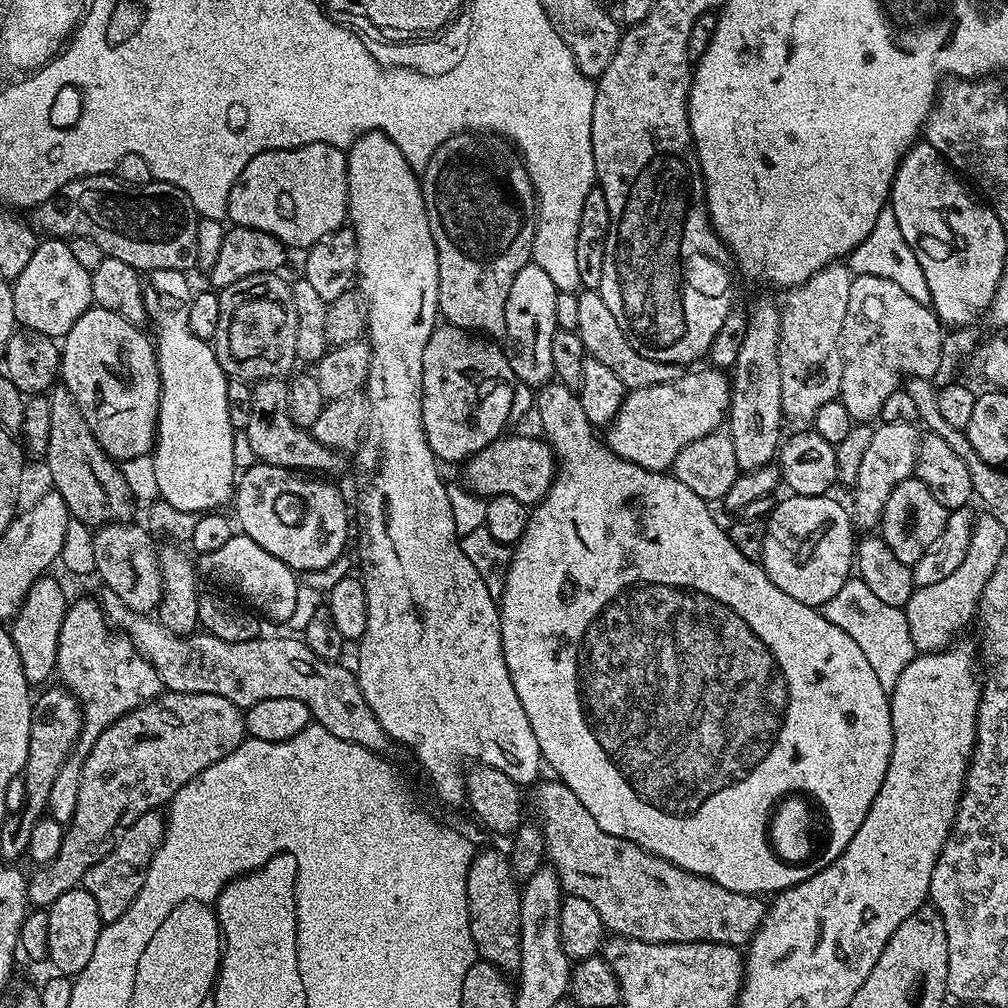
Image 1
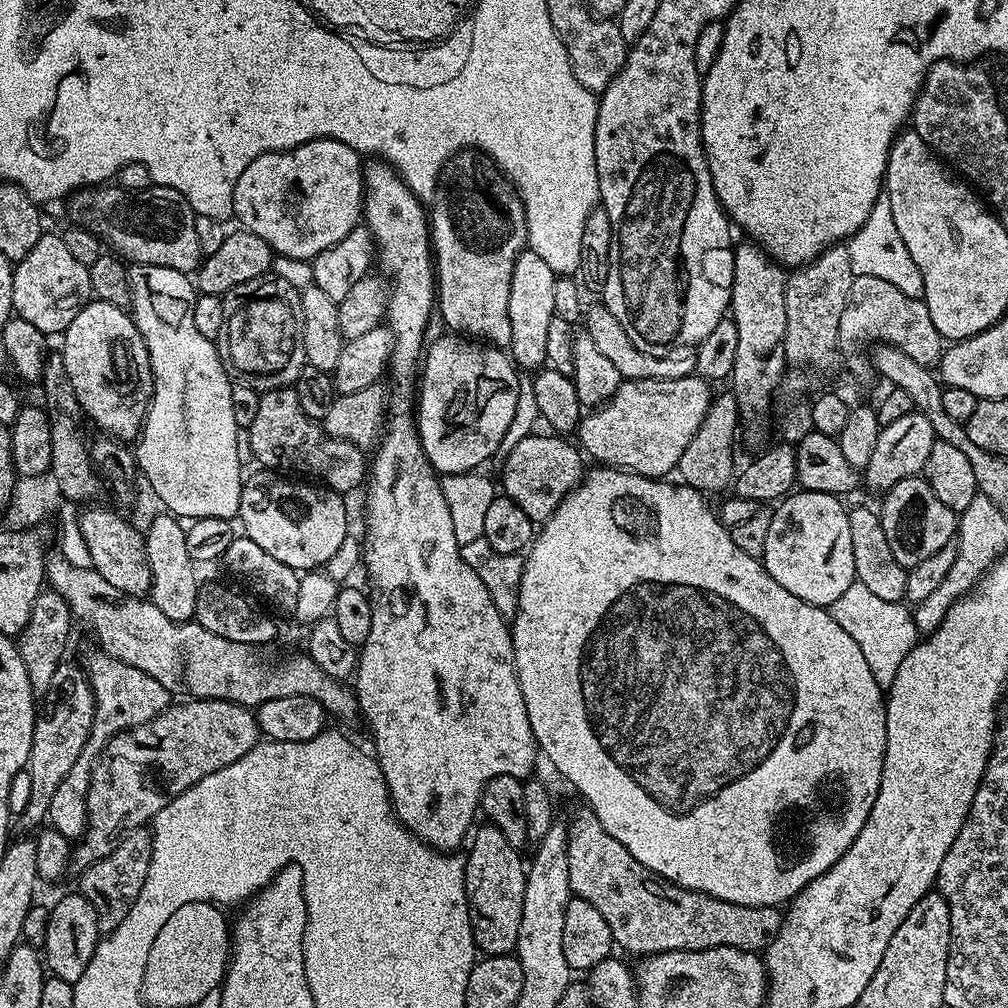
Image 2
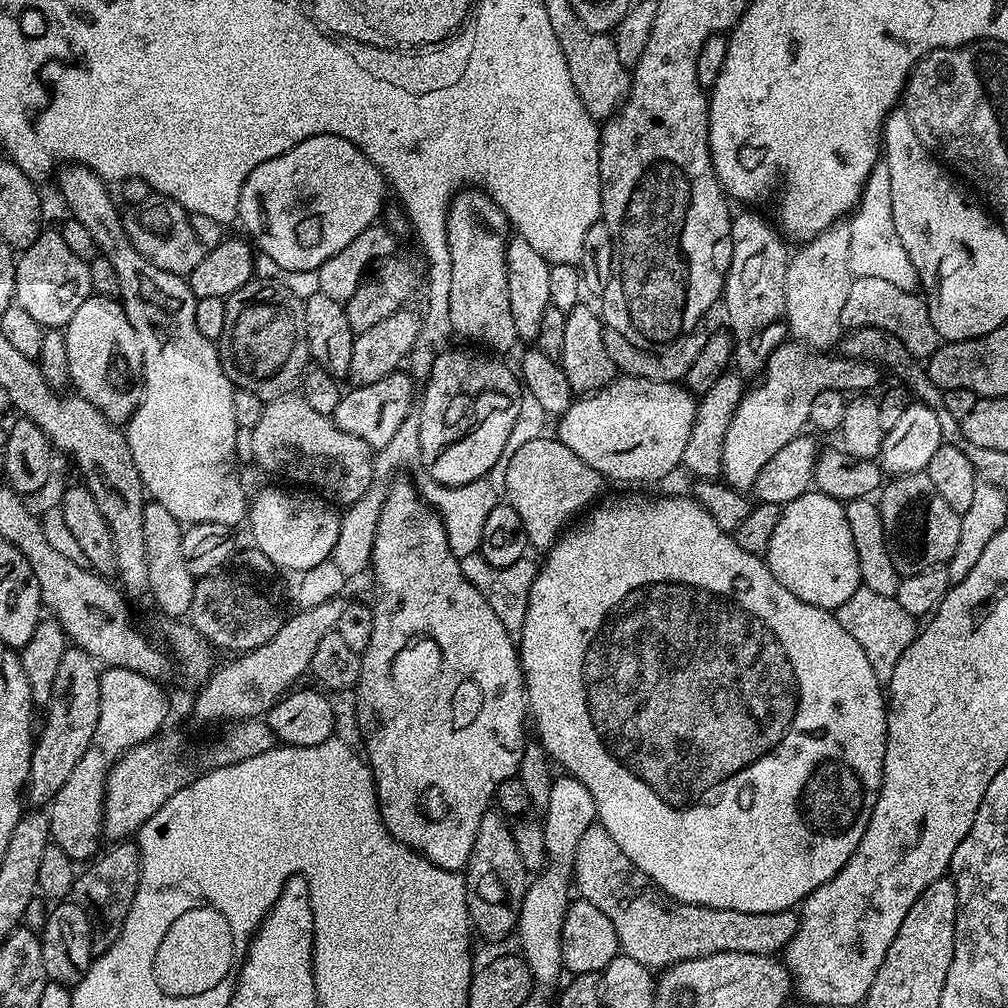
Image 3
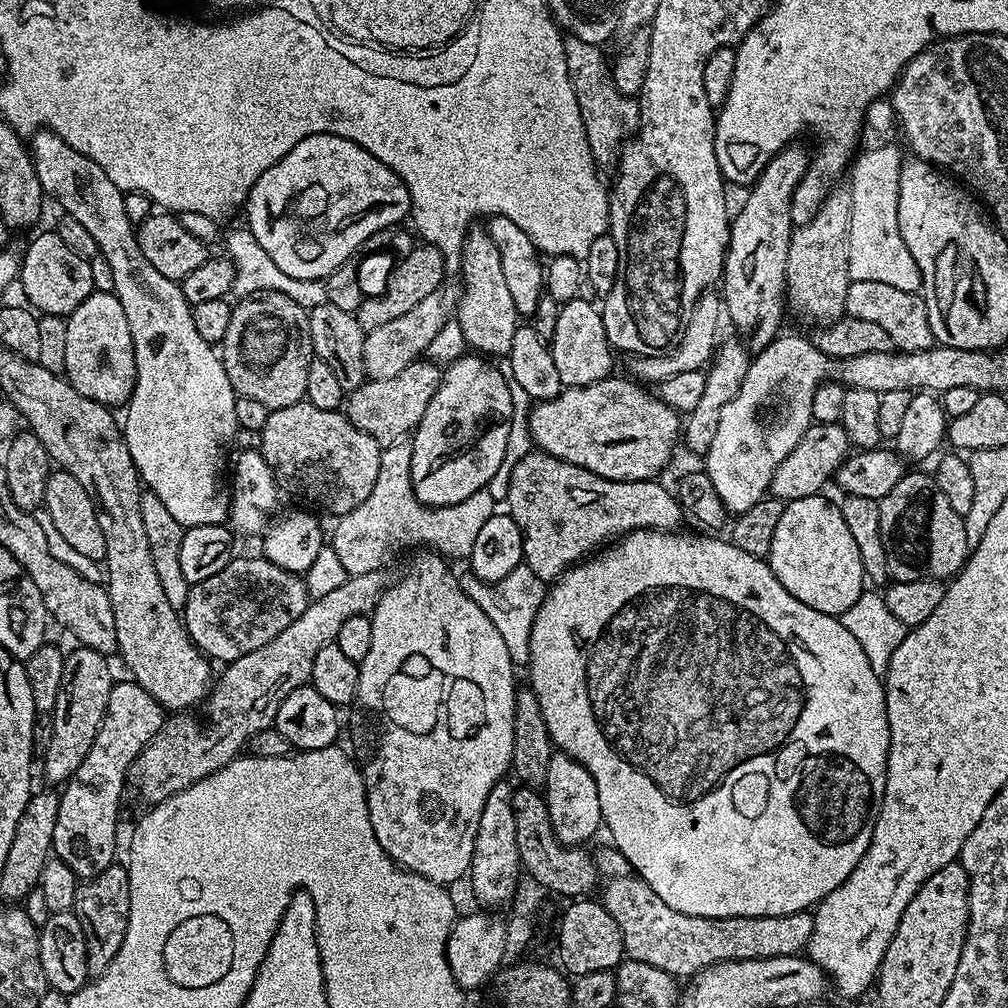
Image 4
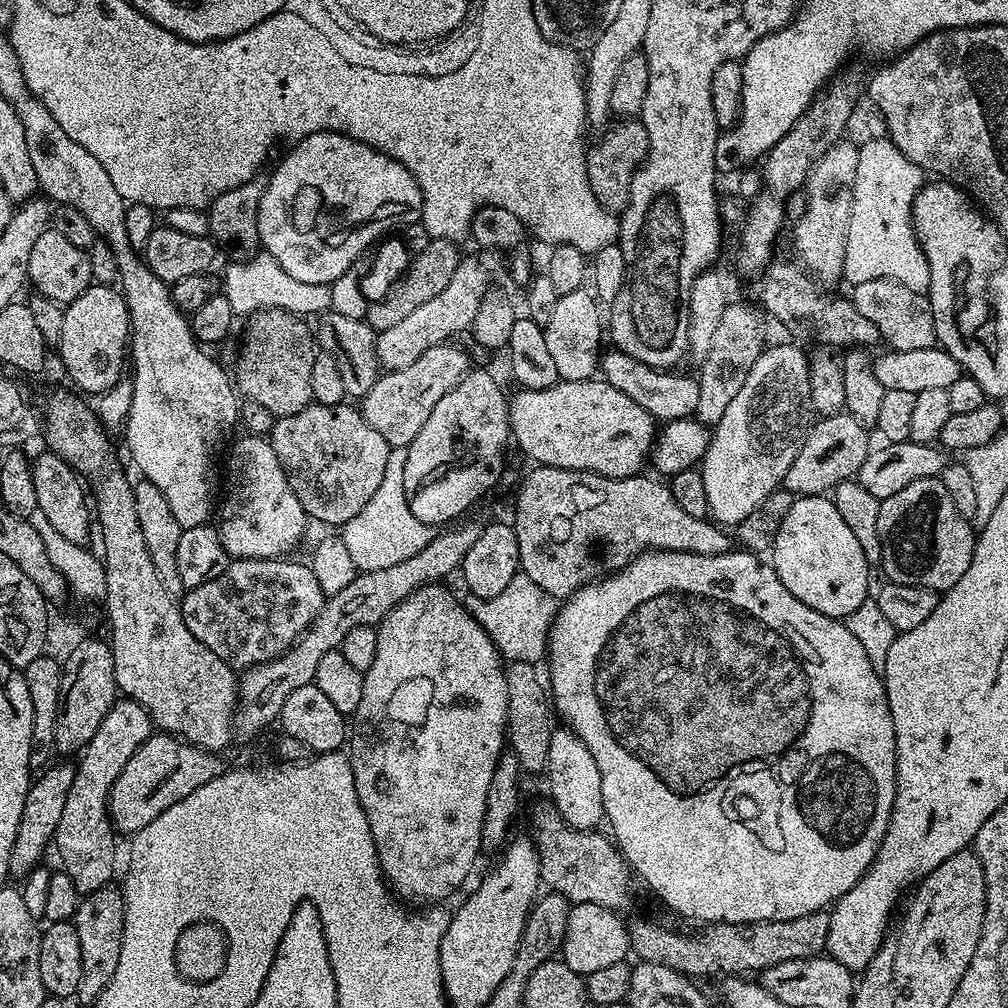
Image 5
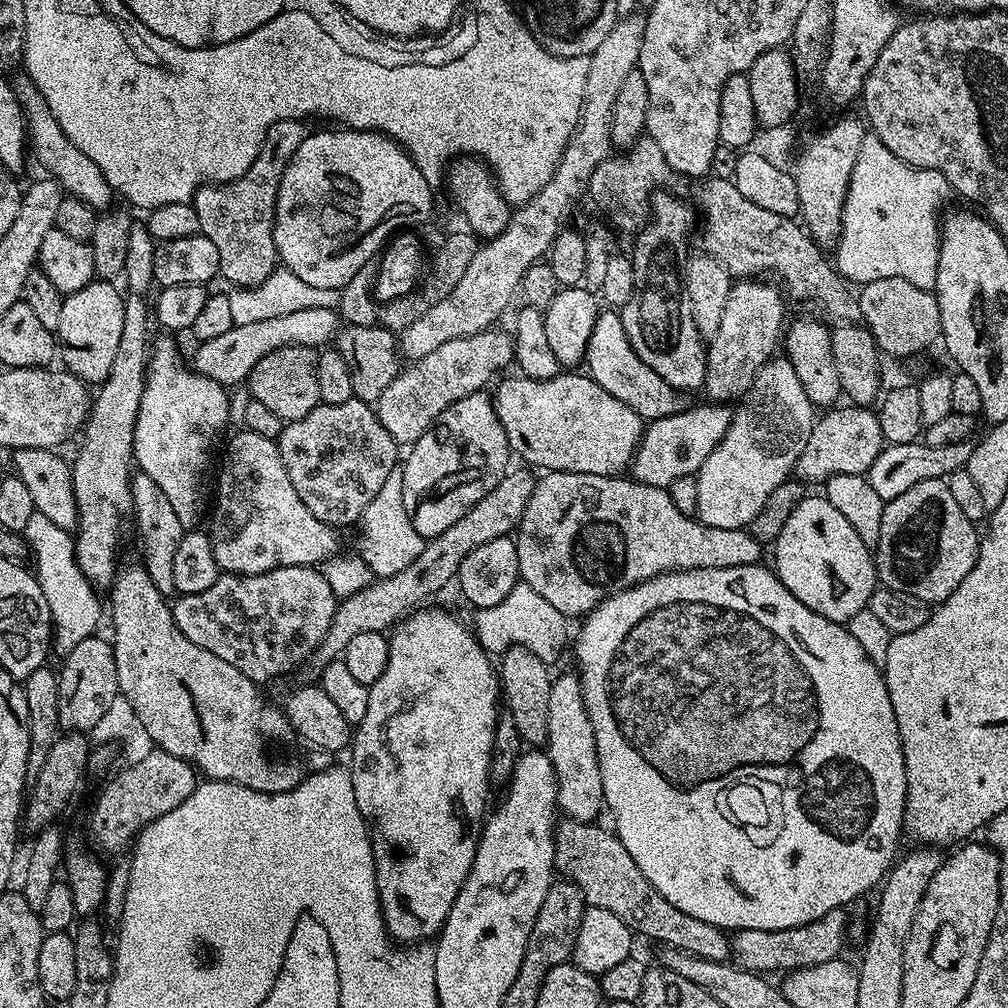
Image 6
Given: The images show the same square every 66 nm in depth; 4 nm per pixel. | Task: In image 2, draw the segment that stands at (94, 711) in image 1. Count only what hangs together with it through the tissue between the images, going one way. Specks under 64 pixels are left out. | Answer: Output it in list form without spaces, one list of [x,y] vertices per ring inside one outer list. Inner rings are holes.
[[[99,650],[86,663],[88,684],[94,694],[96,713],[90,730],[90,738],[86,738],[86,746],[82,746],[82,754],[78,762],[74,762],[70,774],[62,778],[62,786],[54,790],[54,799],[50,801],[50,810],[46,820],[58,834],[62,834],[73,842],[84,835],[88,828],[87,798],[90,790],[90,778],[96,765],[96,759],[104,753],[104,747],[116,737],[119,732],[126,732],[129,728],[137,728],[150,722],[159,712],[165,712],[173,703],[172,693],[162,686],[150,674],[122,662],[118,658],[108,656]]]

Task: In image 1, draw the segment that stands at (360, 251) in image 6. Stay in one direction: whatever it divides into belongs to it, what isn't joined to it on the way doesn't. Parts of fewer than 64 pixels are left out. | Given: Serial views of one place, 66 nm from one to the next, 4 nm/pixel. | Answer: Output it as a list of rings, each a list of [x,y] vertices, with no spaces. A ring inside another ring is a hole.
[[[307,144],[297,148],[266,150],[250,163],[228,195],[227,219],[237,228],[253,228],[274,234],[289,249],[307,250],[326,234],[345,227],[348,219],[348,158],[343,148],[329,144]]]

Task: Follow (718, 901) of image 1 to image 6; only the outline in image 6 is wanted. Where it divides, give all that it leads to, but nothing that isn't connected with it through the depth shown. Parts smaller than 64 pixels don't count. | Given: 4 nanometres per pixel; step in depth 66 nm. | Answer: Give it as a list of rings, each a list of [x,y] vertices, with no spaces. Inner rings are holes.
[[[842,908],[830,910],[820,920],[810,922],[806,926],[798,926],[790,930],[746,930],[739,929],[730,940],[730,956],[739,967],[746,972],[755,972],[757,974],[769,974],[768,972],[780,972],[787,974],[805,968],[806,966],[822,966],[822,962],[830,962],[841,955],[844,948],[844,935],[848,932],[848,915],[849,913]]]

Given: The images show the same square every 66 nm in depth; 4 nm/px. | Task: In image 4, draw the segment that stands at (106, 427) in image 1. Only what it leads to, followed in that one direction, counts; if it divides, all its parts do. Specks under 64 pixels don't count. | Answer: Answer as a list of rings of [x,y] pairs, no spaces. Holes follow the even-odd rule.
[[[93,291],[77,308],[67,317],[66,330],[66,366],[63,375],[68,383],[86,398],[99,404],[109,406],[127,405],[132,391],[136,385],[136,355],[130,338],[130,326],[126,322],[126,314],[122,310],[122,302],[112,292]]]

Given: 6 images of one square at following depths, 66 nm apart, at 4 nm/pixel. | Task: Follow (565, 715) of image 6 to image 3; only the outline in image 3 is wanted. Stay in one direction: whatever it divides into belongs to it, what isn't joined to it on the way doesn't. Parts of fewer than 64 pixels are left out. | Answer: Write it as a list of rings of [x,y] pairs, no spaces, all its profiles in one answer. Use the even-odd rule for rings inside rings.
[[[557,775],[552,781],[550,802],[542,812],[546,863],[529,883],[518,925],[519,951],[528,964],[533,985],[540,987],[541,984],[544,988],[555,989],[561,983],[560,972],[565,971],[562,962],[562,922],[566,922],[566,910],[570,903],[568,888],[570,892],[574,884],[576,851],[578,842],[582,842],[582,834],[586,834],[586,830],[593,827],[597,820],[596,803],[590,790],[586,790],[586,786],[582,786],[582,782],[573,776]]]

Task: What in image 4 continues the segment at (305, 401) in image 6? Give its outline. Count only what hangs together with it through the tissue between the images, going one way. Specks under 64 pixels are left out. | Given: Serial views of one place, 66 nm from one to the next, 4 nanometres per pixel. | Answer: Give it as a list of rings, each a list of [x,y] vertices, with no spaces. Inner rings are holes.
[[[271,291],[235,301],[222,345],[222,359],[226,378],[230,378],[237,396],[254,398],[270,410],[294,406],[306,397],[306,374],[313,358],[308,312],[293,298]]]

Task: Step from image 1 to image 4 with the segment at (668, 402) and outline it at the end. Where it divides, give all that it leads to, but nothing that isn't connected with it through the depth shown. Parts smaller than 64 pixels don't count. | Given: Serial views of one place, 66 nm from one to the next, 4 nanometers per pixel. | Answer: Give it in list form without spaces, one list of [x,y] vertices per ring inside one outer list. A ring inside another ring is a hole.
[[[613,374],[602,382],[581,388],[565,388],[553,400],[541,400],[535,405],[528,428],[537,449],[551,453],[590,470],[607,480],[655,480],[672,460],[672,451],[682,440],[682,416],[661,400],[655,391],[647,392],[635,379],[623,380]]]

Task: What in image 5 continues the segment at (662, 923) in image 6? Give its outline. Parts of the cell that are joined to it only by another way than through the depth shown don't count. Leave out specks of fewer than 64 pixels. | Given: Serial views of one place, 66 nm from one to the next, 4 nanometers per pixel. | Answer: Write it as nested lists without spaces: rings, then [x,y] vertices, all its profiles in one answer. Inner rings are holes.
[[[543,799],[532,808],[532,832],[530,831],[530,839],[536,845],[536,853],[540,856],[540,879],[543,887],[564,896],[572,904],[594,902],[598,906],[613,910],[626,907],[632,900],[634,873],[620,849],[607,835],[603,836],[603,831],[582,832],[572,828],[564,821],[562,814],[558,814],[558,806],[554,806],[551,799]]]

